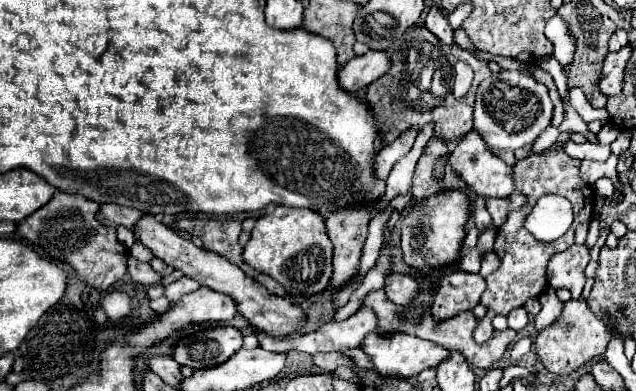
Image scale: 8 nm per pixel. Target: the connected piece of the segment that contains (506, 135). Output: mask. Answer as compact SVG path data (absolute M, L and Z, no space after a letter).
M501 71L485 79L475 99L475 131L481 133L491 149L519 149L533 143L547 127L551 127L553 103L543 83L527 73Z

